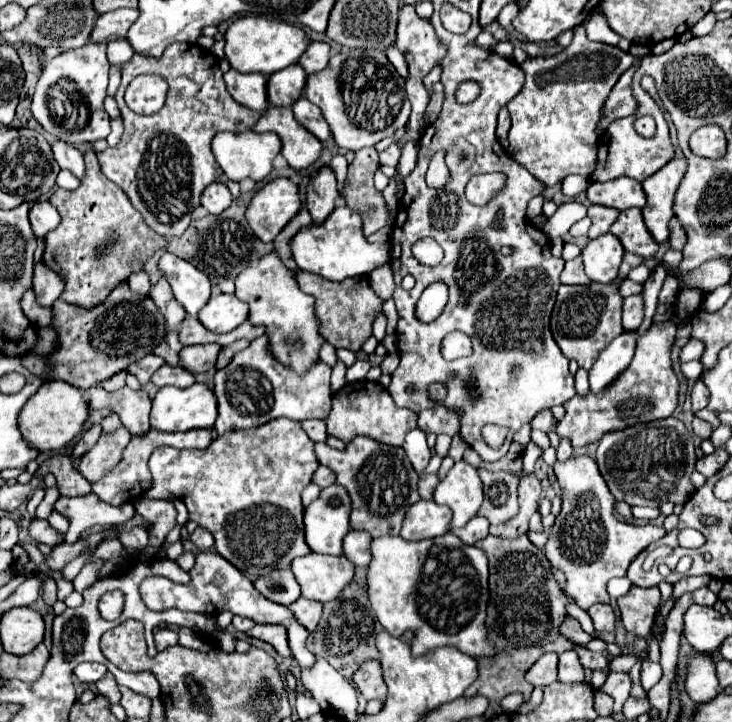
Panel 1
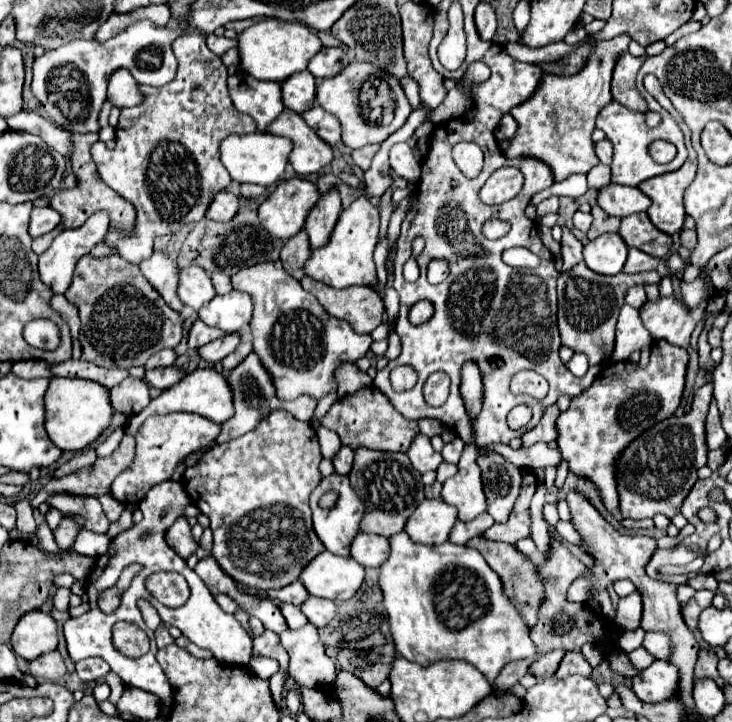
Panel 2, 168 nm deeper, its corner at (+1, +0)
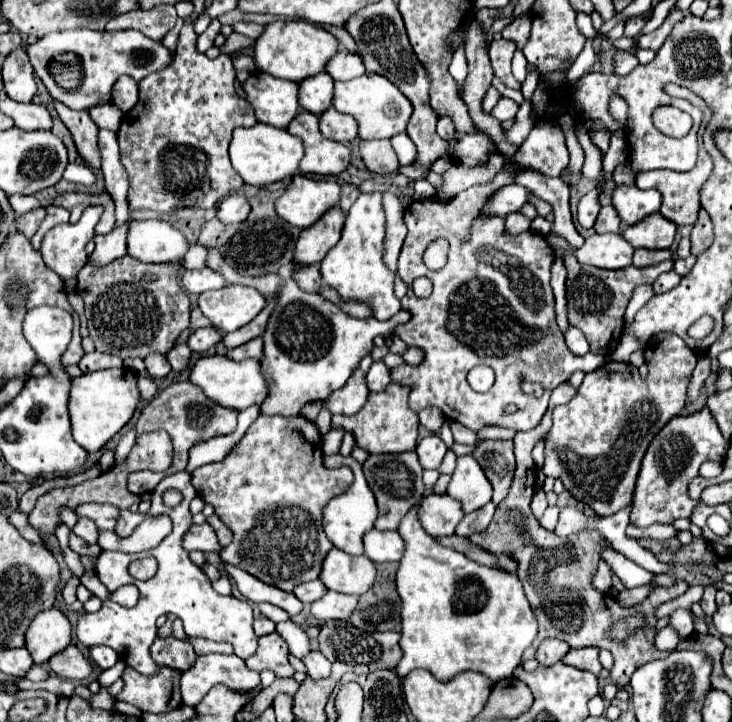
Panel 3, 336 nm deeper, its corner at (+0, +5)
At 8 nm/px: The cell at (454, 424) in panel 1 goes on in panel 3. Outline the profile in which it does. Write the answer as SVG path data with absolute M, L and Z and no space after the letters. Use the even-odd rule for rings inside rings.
M425 408L425 410L419 412L419 422L421 422L427 430L431 430L433 434L437 434L437 432L441 430L445 418L443 418L443 414L441 414L439 408Z

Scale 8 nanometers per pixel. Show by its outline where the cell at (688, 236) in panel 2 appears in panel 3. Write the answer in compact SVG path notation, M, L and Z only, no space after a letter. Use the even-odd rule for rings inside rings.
M699 210L699 218L693 226L690 234L691 254L699 256L701 252L705 252L711 242L713 242L713 224L709 220L709 214L705 210Z

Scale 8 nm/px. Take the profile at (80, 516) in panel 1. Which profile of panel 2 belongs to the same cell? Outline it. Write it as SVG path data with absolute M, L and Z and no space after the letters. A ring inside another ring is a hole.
M80 531L74 543L74 551L80 555L88 555L88 557L104 555L106 547L108 547L108 535L98 535L90 531Z

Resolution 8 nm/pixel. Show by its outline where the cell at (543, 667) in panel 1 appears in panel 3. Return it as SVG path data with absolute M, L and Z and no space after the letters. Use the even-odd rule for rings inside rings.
M543 640L539 650L537 650L537 662L543 666L551 666L555 662L559 662L567 652L569 652L569 644L561 642L561 640Z

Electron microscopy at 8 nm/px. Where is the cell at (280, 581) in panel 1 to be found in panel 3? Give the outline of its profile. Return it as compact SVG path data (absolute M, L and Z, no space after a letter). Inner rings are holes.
M313 580L313 582L307 582L307 584L299 584L299 586L293 590L293 594L295 594L303 604L315 602L317 598L325 596L325 592L327 592L327 588L325 588L323 584L319 584L319 580Z

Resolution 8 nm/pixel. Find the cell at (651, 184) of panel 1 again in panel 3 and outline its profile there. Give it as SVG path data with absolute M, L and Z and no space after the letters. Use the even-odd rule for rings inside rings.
M699 148L699 158L693 170L689 172L669 172L669 170L653 170L653 172L641 172L641 176L637 176L637 186L639 188L655 188L661 192L663 200L661 200L661 208L659 214L663 214L667 220L675 222L677 226L693 226L699 214L699 188L701 184L705 184L705 180L709 178L709 172L713 168L713 160L711 156L705 152L705 148Z

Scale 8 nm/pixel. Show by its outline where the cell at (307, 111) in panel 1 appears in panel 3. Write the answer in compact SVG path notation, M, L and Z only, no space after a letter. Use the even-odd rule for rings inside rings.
M329 108L321 114L319 130L335 142L349 142L357 138L357 122L351 116L337 112L335 108Z

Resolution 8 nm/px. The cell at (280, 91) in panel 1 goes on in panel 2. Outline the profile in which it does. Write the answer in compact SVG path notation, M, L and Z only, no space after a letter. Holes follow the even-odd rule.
M310 71L296 73L282 83L282 101L288 109L304 113L314 107L316 101L316 79Z

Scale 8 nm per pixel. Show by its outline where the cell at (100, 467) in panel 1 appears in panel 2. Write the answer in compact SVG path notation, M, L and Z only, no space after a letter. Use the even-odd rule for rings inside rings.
M124 435L120 447L110 457L98 457L92 469L82 469L72 475L66 475L62 479L48 481L40 493L32 499L32 509L38 509L40 503L44 503L48 497L56 493L70 493L80 497L100 497L110 493L110 485L116 475L120 475L128 465L132 465L134 457L134 437Z

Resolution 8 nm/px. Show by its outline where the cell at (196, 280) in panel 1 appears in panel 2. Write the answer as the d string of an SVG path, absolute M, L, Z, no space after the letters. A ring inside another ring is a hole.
M196 265L180 269L180 285L178 285L178 297L192 309L200 309L202 305L206 305L208 301L212 301L212 297L216 295L212 281L208 277L208 273Z

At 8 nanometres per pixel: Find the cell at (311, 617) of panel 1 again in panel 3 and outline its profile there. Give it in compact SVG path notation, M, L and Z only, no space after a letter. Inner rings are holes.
M327 592L323 598L311 604L311 614L317 620L347 620L357 606L357 596L347 596L339 592Z

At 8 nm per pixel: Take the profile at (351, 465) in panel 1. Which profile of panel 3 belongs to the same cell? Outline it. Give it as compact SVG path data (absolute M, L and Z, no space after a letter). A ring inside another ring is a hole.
M399 452L399 454L369 454L369 458L363 462L363 472L369 482L369 488L373 490L379 506L379 516L375 520L377 530L397 530L405 514L415 508L423 494L423 468L417 460L415 452Z

